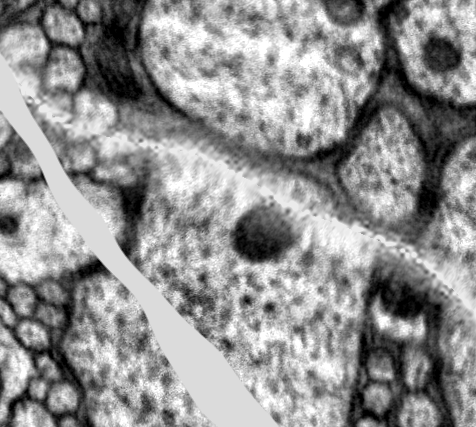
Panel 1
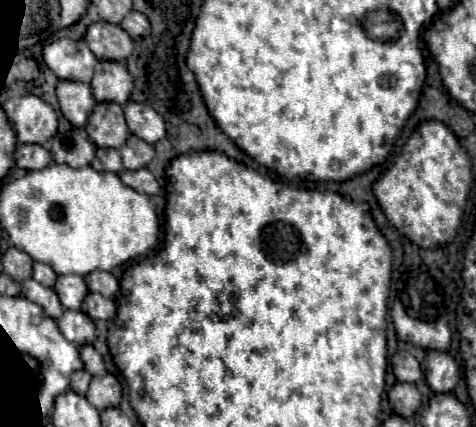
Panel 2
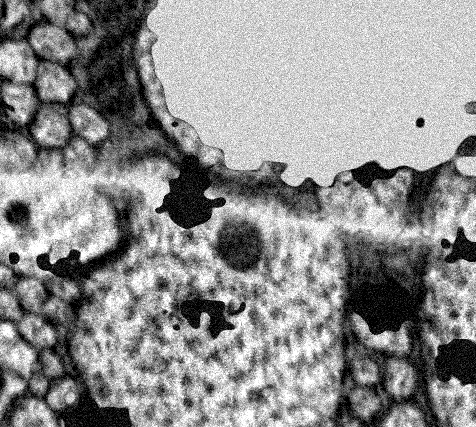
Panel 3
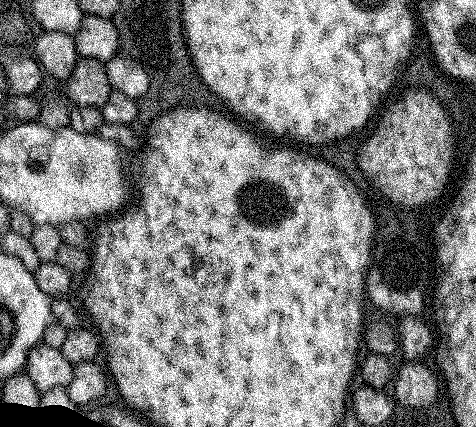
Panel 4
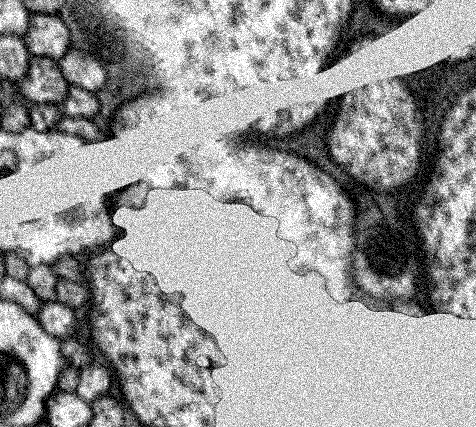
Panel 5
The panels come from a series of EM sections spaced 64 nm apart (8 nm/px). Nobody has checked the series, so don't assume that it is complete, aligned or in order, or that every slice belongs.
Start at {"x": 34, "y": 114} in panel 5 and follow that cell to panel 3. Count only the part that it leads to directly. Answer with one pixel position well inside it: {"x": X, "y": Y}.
{"x": 47, "y": 162}

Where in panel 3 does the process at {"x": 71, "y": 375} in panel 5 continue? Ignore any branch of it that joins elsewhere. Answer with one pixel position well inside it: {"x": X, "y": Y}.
{"x": 39, "y": 386}

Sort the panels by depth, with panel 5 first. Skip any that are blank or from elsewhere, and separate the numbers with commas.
5, 4, 1, 2, 3

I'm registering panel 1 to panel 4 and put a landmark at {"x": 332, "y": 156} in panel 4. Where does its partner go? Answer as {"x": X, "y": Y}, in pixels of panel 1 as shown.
{"x": 316, "y": 168}

